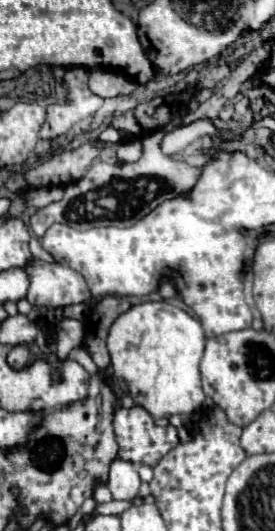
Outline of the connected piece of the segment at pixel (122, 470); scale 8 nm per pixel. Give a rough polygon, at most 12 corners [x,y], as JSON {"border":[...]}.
{"border":[[116,459],[108,487],[114,499],[132,501],[140,489],[136,467]]}

